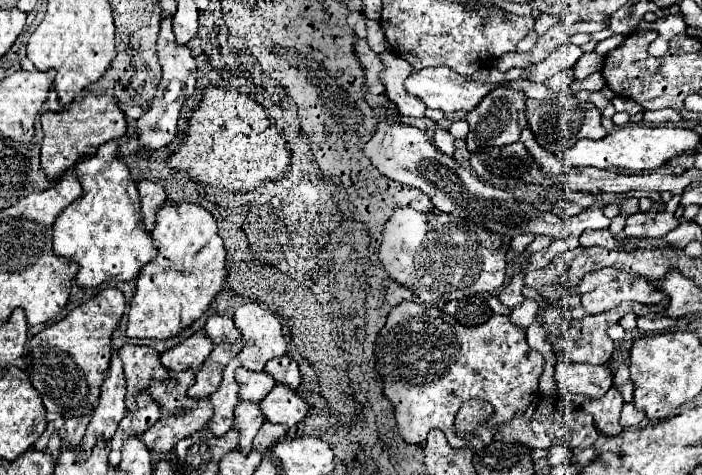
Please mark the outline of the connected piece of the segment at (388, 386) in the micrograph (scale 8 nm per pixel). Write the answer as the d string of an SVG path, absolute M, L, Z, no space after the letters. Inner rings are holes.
M401 302L389 312L387 324L379 332L375 344L375 368L383 380L383 392L393 402L399 434L409 444L425 442L427 432L431 428L443 430L447 442L453 448L469 446L471 450L479 450L491 444L495 426L507 422L515 414L523 414L527 406L539 396L539 376L543 374L543 364L545 364L543 356L529 348L525 338L525 328L513 324L509 316L493 314L485 324L467 328L455 322L455 318L451 318L443 310L439 312L439 308L429 308L425 304L415 304L415 302ZM471 398L483 398L491 402L493 416L473 434L461 438L455 434L453 422L461 404Z

